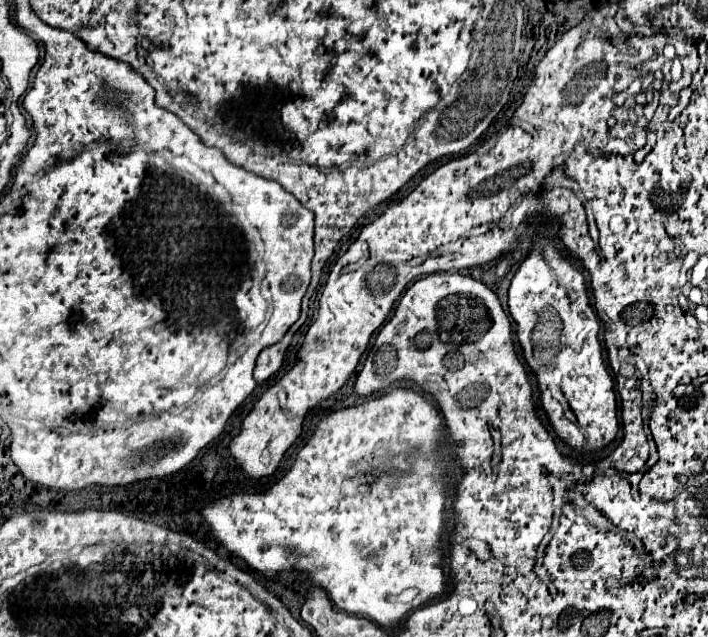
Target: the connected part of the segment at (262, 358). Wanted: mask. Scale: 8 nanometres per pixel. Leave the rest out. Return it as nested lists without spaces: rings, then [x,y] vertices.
[[[285,335],[279,343],[265,347],[259,357],[257,357],[257,365],[255,365],[255,379],[257,383],[263,383],[265,379],[269,379],[273,373],[279,371],[281,363],[283,363],[283,355],[287,351],[291,343],[291,335]]]

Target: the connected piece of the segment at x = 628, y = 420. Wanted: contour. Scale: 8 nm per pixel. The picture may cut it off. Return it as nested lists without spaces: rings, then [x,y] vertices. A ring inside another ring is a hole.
[[[619,389],[621,397],[621,419],[623,427],[643,427],[643,417],[641,416],[642,395],[636,389]]]

